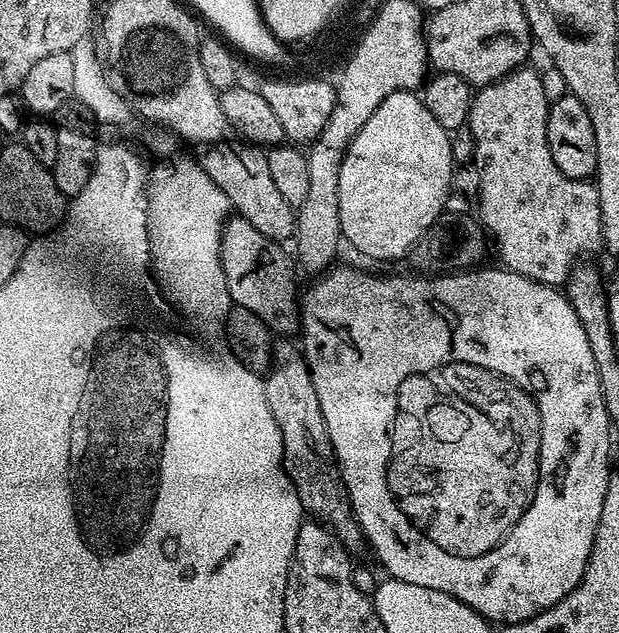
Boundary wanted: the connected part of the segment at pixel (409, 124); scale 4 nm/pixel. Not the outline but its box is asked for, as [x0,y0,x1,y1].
[337,92,455,260]

